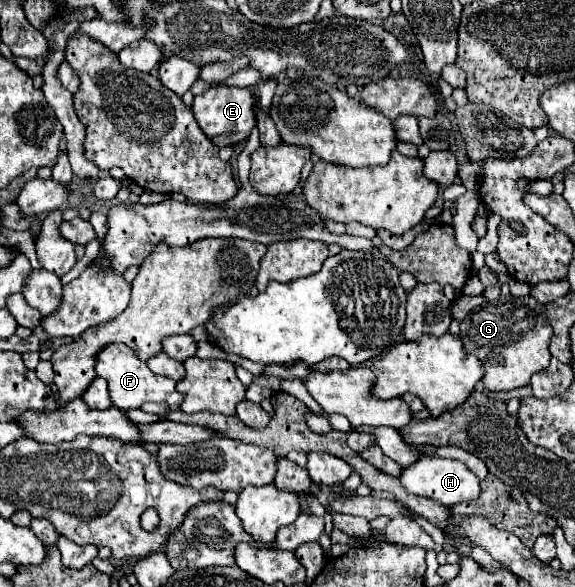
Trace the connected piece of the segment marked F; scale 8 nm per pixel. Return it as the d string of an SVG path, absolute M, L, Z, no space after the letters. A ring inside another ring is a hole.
M111 343L111 345L105 345L99 353L97 353L97 359L95 359L95 373L97 377L103 377L109 385L109 397L111 397L111 403L123 411L129 411L129 409L139 409L143 403L147 401L153 401L153 403L161 403L161 401L167 401L169 407L179 407L181 401L183 401L183 395L175 389L175 381L169 379L169 377L161 377L161 375L155 375L145 361L141 361L127 345L123 343Z

